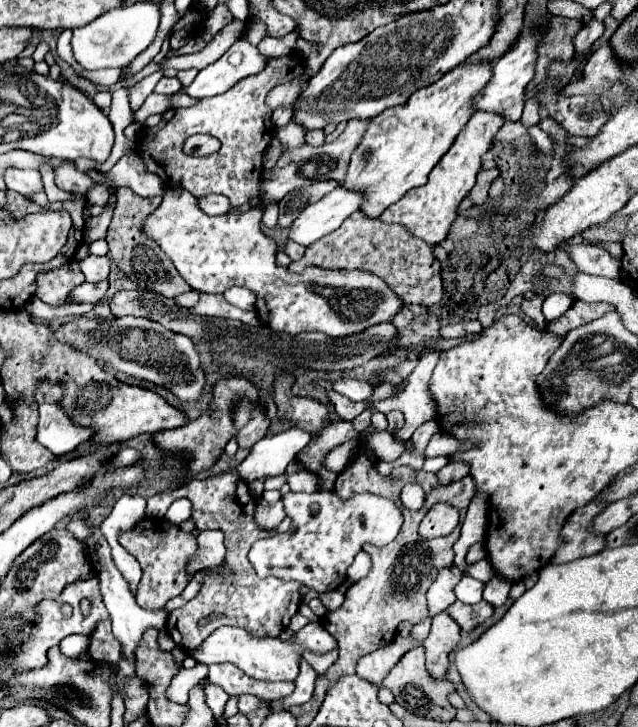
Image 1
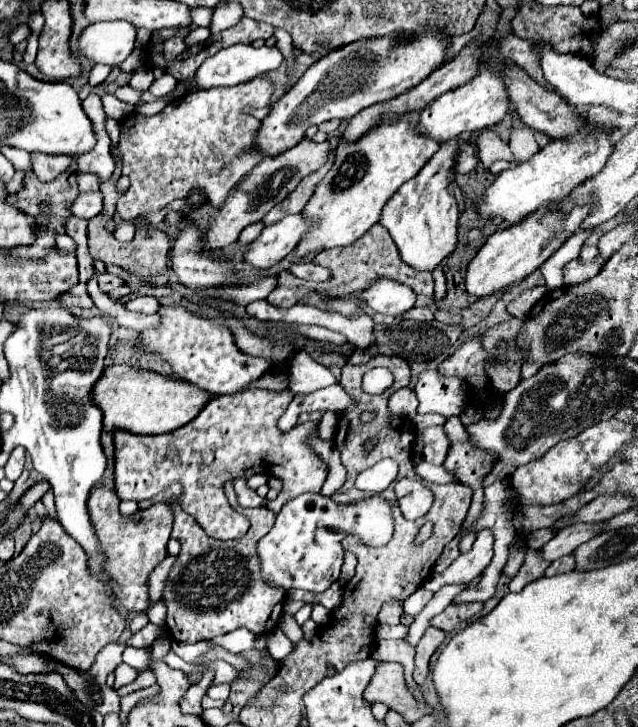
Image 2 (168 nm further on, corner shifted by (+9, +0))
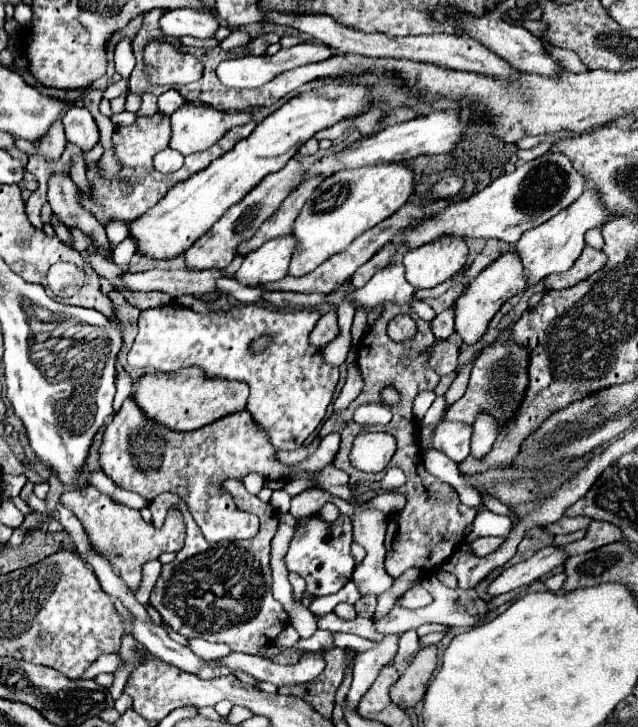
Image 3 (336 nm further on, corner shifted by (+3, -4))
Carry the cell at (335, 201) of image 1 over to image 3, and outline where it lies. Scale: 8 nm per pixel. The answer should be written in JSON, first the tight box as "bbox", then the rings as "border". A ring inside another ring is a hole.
{"bbox":[235,234,295,288],"border":[[[293,234],[265,242],[261,248],[245,256],[241,268],[235,274],[237,282],[253,288],[263,282],[275,282],[287,276],[287,266],[291,262],[293,250],[295,250]]]}

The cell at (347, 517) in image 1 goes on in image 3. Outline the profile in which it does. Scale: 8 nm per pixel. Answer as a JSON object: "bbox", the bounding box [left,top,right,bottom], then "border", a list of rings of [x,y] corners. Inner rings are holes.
{"bbox":[283,514,355,596],"border":[[[317,514],[297,518],[295,522],[295,534],[289,542],[289,548],[283,556],[283,562],[289,572],[299,574],[307,582],[307,592],[313,596],[327,596],[335,594],[339,588],[343,588],[355,570],[353,556],[349,554],[349,546],[353,542],[353,524],[351,518],[341,514],[335,522],[327,522],[319,518]]]}

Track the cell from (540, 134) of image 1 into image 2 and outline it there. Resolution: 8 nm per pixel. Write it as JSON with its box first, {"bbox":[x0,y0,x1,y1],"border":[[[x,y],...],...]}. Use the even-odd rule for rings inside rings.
{"bbox":[417,70,511,144],"border":[[[483,70],[471,82],[459,86],[457,90],[445,92],[437,100],[433,100],[421,112],[419,122],[417,122],[417,132],[443,144],[461,134],[479,132],[479,130],[485,130],[485,128],[501,122],[505,118],[505,114],[509,112],[509,108],[511,108],[511,104],[507,100],[507,86],[503,80],[503,72],[501,70]]]}

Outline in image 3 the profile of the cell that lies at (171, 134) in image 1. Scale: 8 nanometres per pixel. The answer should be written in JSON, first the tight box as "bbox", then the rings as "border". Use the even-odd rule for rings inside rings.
{"bbox":[81,112,257,224],"border":[[[157,112],[155,116],[137,118],[135,124],[115,130],[115,134],[113,134],[113,146],[115,146],[117,158],[119,158],[121,164],[123,164],[119,178],[127,178],[127,180],[131,182],[131,194],[121,194],[119,188],[115,188],[115,180],[113,180],[113,182],[101,180],[99,174],[97,174],[97,164],[91,164],[91,166],[87,168],[87,178],[89,178],[89,182],[93,184],[93,194],[95,194],[97,200],[91,202],[91,200],[87,200],[83,194],[81,194],[81,200],[83,200],[85,210],[91,212],[91,214],[95,214],[95,218],[97,218],[101,224],[105,224],[105,222],[111,220],[111,218],[117,218],[117,220],[135,220],[135,218],[139,218],[141,214],[145,214],[147,210],[151,210],[151,206],[155,206],[175,184],[187,180],[189,176],[193,176],[193,174],[199,172],[199,170],[205,170],[213,160],[217,160],[219,156],[223,156],[225,152],[229,152],[239,140],[247,138],[247,136],[255,130],[255,126],[257,126],[255,122],[251,122],[251,124],[245,124],[245,126],[235,126],[235,128],[231,128],[231,130],[225,132],[223,138],[221,138],[219,142],[215,142],[209,150],[203,150],[203,152],[185,156],[185,164],[183,164],[181,170],[171,172],[171,174],[161,174],[161,172],[157,172],[155,166],[153,166],[153,156],[169,146],[169,138],[171,138],[171,122],[169,122],[169,118],[171,118],[169,114]]]}

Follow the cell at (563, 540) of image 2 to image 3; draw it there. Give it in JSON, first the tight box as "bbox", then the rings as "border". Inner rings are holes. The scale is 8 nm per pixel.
{"bbox":[489,546,569,596],"border":[[[559,546],[541,548],[531,558],[507,568],[499,578],[495,578],[495,582],[489,586],[489,594],[499,596],[503,592],[511,592],[515,588],[527,586],[527,584],[539,580],[541,576],[549,574],[557,566],[563,566],[567,562],[567,558],[569,558],[569,554]]]}

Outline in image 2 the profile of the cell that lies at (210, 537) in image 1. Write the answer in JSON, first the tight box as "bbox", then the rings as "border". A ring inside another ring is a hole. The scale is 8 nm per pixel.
{"bbox":[147,556,175,604],"border":[[[167,556],[167,558],[161,560],[161,562],[155,566],[155,570],[149,574],[147,586],[149,586],[149,602],[151,602],[151,604],[159,602],[159,598],[161,598],[161,590],[165,588],[165,578],[167,578],[167,574],[169,574],[173,562],[175,562],[175,558]]]}

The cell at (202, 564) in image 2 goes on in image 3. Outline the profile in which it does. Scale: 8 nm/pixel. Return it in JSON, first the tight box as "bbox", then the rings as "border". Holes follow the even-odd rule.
{"bbox":[149,480,285,654],"border":[[[227,480],[227,490],[233,494],[233,500],[239,510],[245,512],[255,512],[261,520],[261,530],[253,540],[239,540],[239,542],[221,542],[221,544],[207,544],[199,526],[191,518],[191,512],[183,508],[181,500],[172,493],[163,493],[151,501],[149,510],[152,514],[152,524],[161,527],[169,507],[178,507],[187,524],[187,536],[185,536],[185,546],[177,552],[177,558],[171,564],[163,566],[163,572],[157,580],[155,590],[151,592],[151,606],[159,610],[163,620],[179,634],[187,638],[205,638],[209,642],[225,642],[231,650],[245,652],[245,654],[257,654],[259,646],[273,644],[273,638],[281,634],[285,628],[285,618],[283,618],[283,606],[273,598],[271,594],[271,566],[269,566],[269,540],[273,538],[277,526],[279,526],[279,516],[275,516],[275,508],[267,502],[261,502],[257,496],[251,496],[241,480]]]}

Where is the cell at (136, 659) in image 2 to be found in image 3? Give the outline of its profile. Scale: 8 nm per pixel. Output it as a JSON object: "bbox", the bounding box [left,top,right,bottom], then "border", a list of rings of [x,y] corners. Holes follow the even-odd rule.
{"bbox":[83,654,123,678],"border":[[[103,654],[101,658],[97,658],[95,664],[91,664],[85,670],[83,678],[95,678],[101,672],[115,672],[119,666],[123,666],[123,660],[121,660],[119,654]]]}

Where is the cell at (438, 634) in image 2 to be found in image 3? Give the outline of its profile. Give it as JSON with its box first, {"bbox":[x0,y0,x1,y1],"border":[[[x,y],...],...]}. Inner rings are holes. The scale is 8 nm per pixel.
{"bbox":[391,644,437,708],"border":[[[429,644],[417,652],[405,674],[393,684],[391,700],[403,708],[415,706],[425,694],[435,666],[437,666],[437,644]]]}

